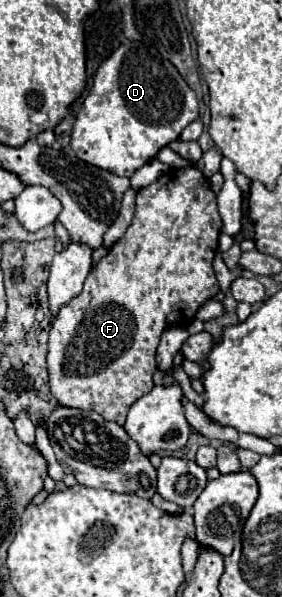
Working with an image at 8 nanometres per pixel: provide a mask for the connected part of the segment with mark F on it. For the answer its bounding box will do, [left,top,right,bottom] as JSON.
[47,166,221,424]

